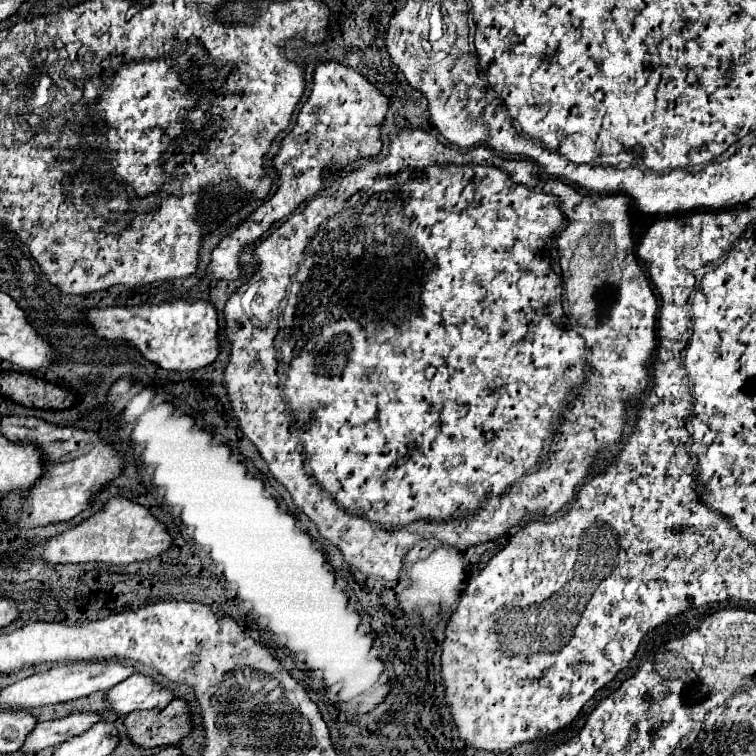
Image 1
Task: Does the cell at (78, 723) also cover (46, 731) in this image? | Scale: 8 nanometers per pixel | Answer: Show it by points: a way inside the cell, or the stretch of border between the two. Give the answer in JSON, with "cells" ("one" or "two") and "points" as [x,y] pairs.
{"cells":"one","points":[[62,726]]}

